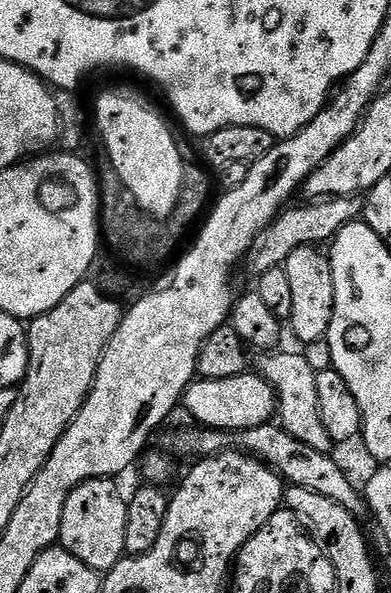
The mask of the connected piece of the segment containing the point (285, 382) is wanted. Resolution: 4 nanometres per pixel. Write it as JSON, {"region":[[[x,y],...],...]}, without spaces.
{"region":[[[276,350],[268,354],[257,367],[258,374],[271,380],[277,400],[277,419],[283,430],[288,431],[297,441],[305,441],[313,449],[327,453],[333,447],[333,441],[321,421],[321,413],[317,405],[317,377],[315,370],[309,365],[306,354],[295,351]]]}

